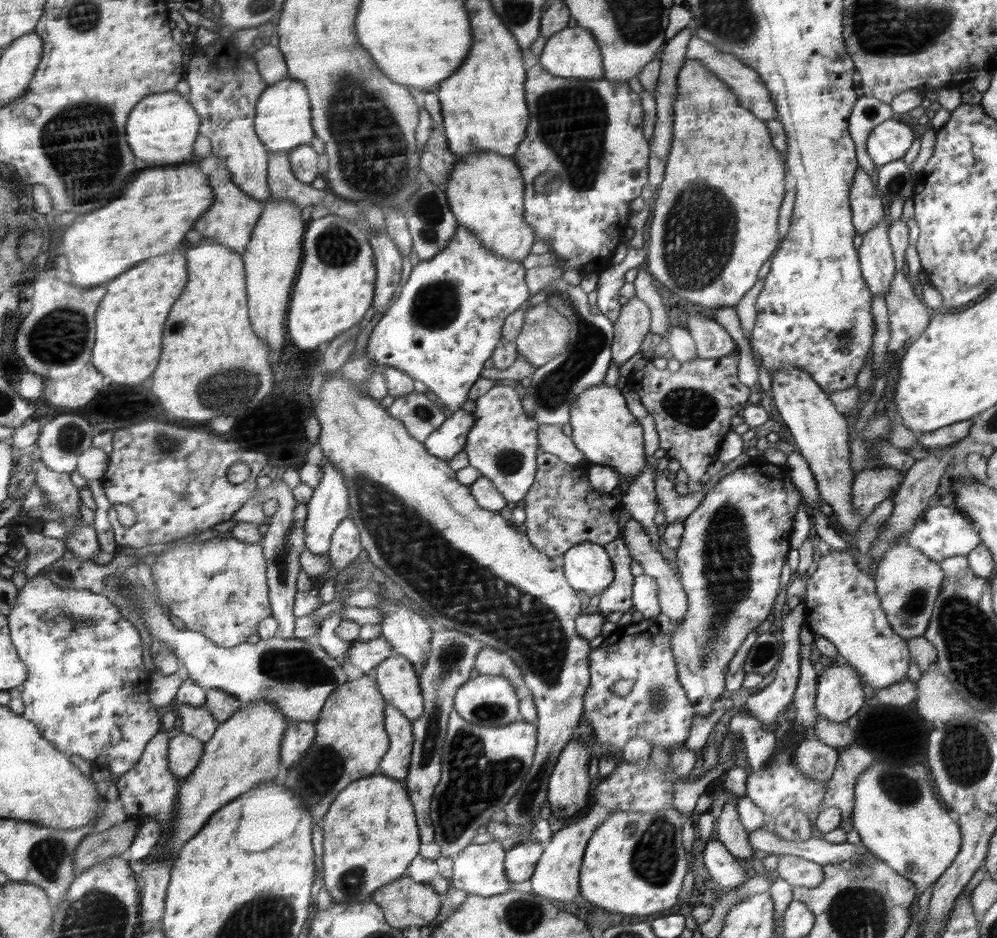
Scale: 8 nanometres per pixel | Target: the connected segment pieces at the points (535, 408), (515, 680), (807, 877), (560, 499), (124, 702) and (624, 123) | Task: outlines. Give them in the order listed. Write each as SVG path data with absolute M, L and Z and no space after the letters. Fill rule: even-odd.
M562 278L558 279L558 283L548 285L543 290L540 290L536 295L530 297L528 302L525 302L524 310L528 310L530 306L546 303L554 310L562 313L570 322L570 341L567 348L559 353L558 358L553 359L546 365L537 368L535 373L530 375L530 386L526 388L524 399L522 399L526 414L540 425L553 424L563 426L568 424L569 418L572 416L573 402L591 386L602 383L606 370L612 362L610 356L610 346L613 346L613 341L616 337L616 327L613 320L608 316L590 316L590 306L586 302L586 292L580 286L571 286L562 283Z
M483 647L478 653L474 668L475 675L502 675L509 678L513 686L523 684L523 674L513 658L504 651Z
M792 855L779 857L777 875L793 887L814 888L824 880L822 864Z
M542 453L538 458L538 486L526 494L526 535L550 558L562 557L574 546L593 542L605 546L620 537L619 517L624 507L618 500L594 492L589 482L589 465L571 465L558 455Z
M41 573L34 579L28 579L24 589L19 590L17 605L13 613L10 614L9 622L21 659L29 666L29 680L25 682L22 693L22 698L26 704L23 714L26 715L26 718L37 722L45 737L50 739L61 751L66 751L71 756L83 756L90 762L100 760L102 766L107 766L114 777L117 775L121 777L129 773L130 770L134 770L141 762L141 758L144 756L145 750L149 748L150 742L164 730L162 724L163 710L157 707L150 698L154 675L152 675L146 664L142 632L138 627L129 619L126 619L117 603L110 600L110 596L96 594L96 592L86 588L76 590L75 588L58 586L58 583L55 583L46 573Z
M540 64L529 69L529 77L526 82L526 104L528 104L530 124L526 131L526 140L518 144L518 150L510 158L518 159L518 166L522 166L521 174L526 174L526 220L530 226L534 226L537 240L549 238L551 252L557 254L560 265L568 264L576 268L580 276L586 274L600 274L612 265L614 254L618 254L618 246L626 243L626 230L630 230L630 218L634 218L634 198L642 198L642 190L646 190L646 184L650 178L650 139L645 138L645 108L642 102L642 93L634 90L634 86L628 83L608 81L604 78L576 79L561 78L550 74Z

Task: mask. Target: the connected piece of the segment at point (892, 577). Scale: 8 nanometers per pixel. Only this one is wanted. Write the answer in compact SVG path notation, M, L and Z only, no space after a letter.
M903 537L894 544L892 550L886 550L882 562L878 566L875 578L875 591L880 597L881 607L887 613L890 627L894 634L910 640L922 637L929 629L930 618L934 608L934 600L939 595L942 582L942 568L938 562L932 562L918 548L912 548Z

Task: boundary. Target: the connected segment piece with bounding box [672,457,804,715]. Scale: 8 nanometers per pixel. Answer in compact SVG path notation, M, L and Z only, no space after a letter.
M751 457L751 461L745 464L742 468L729 472L726 476L720 479L720 482L716 484L716 487L712 488L708 495L699 503L699 506L683 521L684 531L681 537L681 544L676 549L676 564L680 574L680 581L683 589L688 595L688 610L686 611L686 620L682 620L678 626L674 627L672 633L672 649L673 654L676 656L677 663L677 678L680 680L681 685L685 689L685 693L689 697L689 701L694 706L694 711L699 715L707 715L713 712L713 705L716 704L716 698L724 692L724 676L727 676L729 665L735 657L735 654L739 652L739 649L743 643L747 640L752 631L756 631L756 628L760 626L770 616L772 612L772 606L774 606L774 600L778 596L778 590L780 590L780 570L784 568L784 562L786 562L786 554L790 550L790 528L794 528L794 516L796 516L796 510L798 506L804 504L798 489L794 487L792 479L789 475L789 469L787 465L774 465L768 463L766 460L761 461L759 457Z

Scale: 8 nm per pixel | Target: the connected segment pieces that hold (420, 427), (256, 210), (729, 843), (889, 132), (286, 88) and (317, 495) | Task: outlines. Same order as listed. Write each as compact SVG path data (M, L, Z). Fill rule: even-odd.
M415 390L406 396L395 398L387 410L390 415L405 424L418 442L423 443L447 419L441 408L434 404L426 393Z
M212 151L212 156L204 158L214 158L217 163L217 169L210 175L211 185L214 187L215 193L217 194L217 202L213 208L209 210L198 222L196 229L205 237L215 240L218 244L229 246L240 254L244 254L247 250L247 245L251 240L251 234L257 222L261 218L265 205L252 198L249 194L238 186L238 183L233 181L233 172L229 169L229 166L225 163L225 160L221 156L217 156Z
M737 796L728 799L722 808L722 813L717 815L715 824L717 839L726 846L730 854L740 862L750 859L752 854L751 844L748 844L745 826L741 823L737 811Z
M886 119L873 128L867 138L867 153L877 167L902 159L912 146L914 134L907 124L894 119Z
M283 78L269 85L261 94L256 106L256 133L268 151L289 152L301 145L308 145L314 138L311 100L303 82Z
M324 456L322 460L323 477L320 485L313 489L312 499L307 503L306 530L304 530L304 542L306 550L312 555L326 555L330 549L333 532L336 531L342 520L349 515L348 487L344 483L342 473Z

